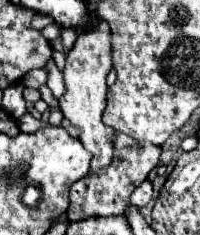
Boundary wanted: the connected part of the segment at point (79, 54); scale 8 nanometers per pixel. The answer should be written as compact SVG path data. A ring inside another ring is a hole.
M100 20L98 26L92 30L84 30L78 34L78 40L74 48L66 54L66 66L64 66L64 82L66 92L58 100L60 110L64 112L64 118L80 130L80 142L88 152L92 152L92 164L90 172L104 170L112 164L114 156L114 130L110 126L104 126L102 112L106 106L106 76L112 68L112 50L110 50L110 26L108 22Z

